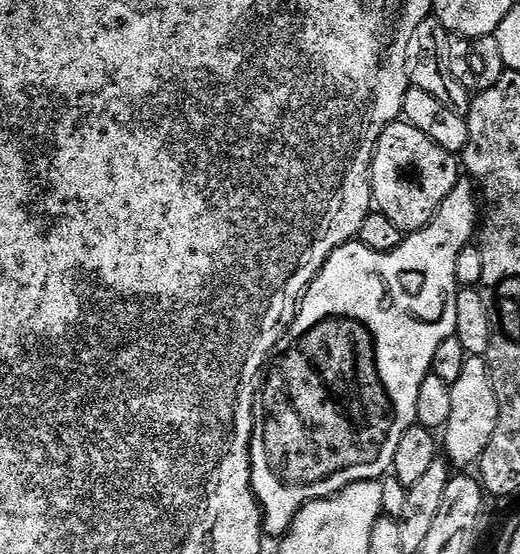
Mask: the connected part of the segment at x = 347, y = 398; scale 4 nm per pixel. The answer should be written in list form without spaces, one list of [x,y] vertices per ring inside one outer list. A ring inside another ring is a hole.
[[[469,178],[459,179],[458,185],[444,198],[438,213],[430,219],[425,228],[411,232],[403,239],[399,248],[390,252],[377,252],[361,242],[351,242],[337,248],[324,262],[318,277],[310,284],[301,304],[298,315],[290,323],[290,329],[280,338],[274,347],[272,363],[264,376],[260,388],[260,415],[254,422],[254,437],[250,439],[250,469],[252,470],[252,486],[258,506],[262,509],[262,522],[267,533],[274,538],[281,538],[291,530],[301,508],[314,500],[328,499],[337,495],[345,487],[365,480],[379,480],[394,467],[396,450],[408,430],[416,422],[416,400],[420,398],[420,386],[426,376],[432,372],[432,358],[436,358],[436,346],[444,342],[444,338],[454,335],[456,330],[456,298],[460,285],[456,278],[456,258],[460,258],[460,250],[471,247],[480,228],[480,196],[476,185]]]

